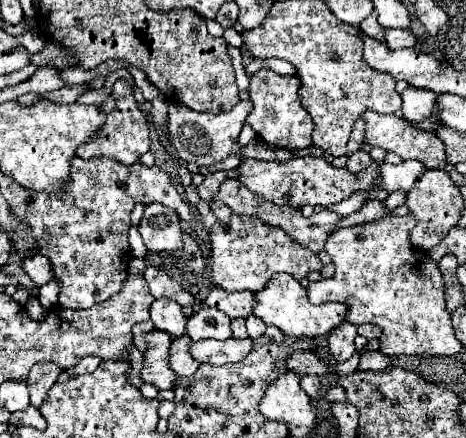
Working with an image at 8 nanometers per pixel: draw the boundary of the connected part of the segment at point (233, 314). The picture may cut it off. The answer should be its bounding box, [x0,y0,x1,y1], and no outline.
[204,287,254,319]

